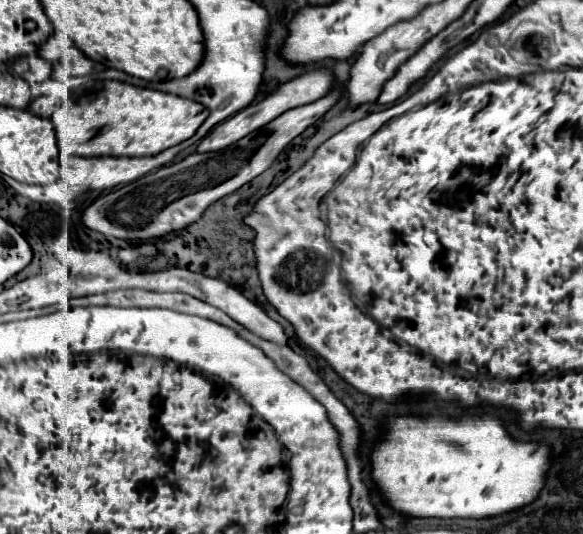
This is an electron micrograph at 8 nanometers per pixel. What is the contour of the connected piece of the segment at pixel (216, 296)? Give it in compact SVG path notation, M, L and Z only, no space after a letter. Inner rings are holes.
M173 268L167 272L153 272L153 274L145 274L147 276L147 288L159 288L159 292L183 292L189 296L195 296L199 300L205 300L207 304L223 310L229 318L233 318L235 322L243 324L245 328L249 328L253 334L257 334L263 340L271 340L273 344L281 344L287 346L287 336L283 332L283 326L275 320L271 320L257 304L253 304L249 298L245 298L244 293L238 287L235 287L219 278L209 278L203 274L195 274L189 270L181 270L181 268Z

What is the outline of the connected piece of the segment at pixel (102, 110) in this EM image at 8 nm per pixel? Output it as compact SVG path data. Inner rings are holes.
M107 80L95 92L93 100L85 96L79 100L67 100L57 108L51 120L55 124L59 152L63 156L77 156L77 139L82 137L107 137L107 156L153 156L189 140L207 116L207 108L199 102Z

